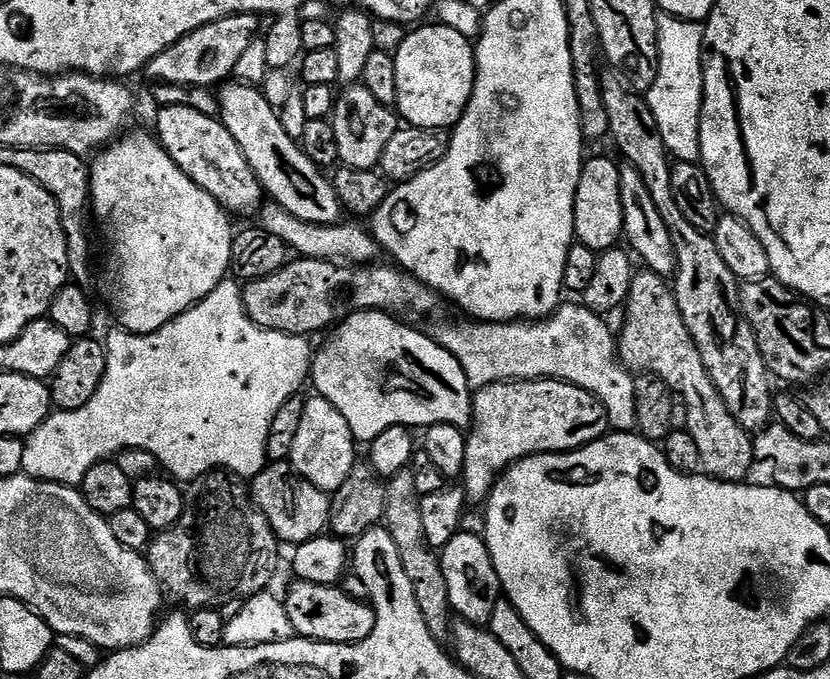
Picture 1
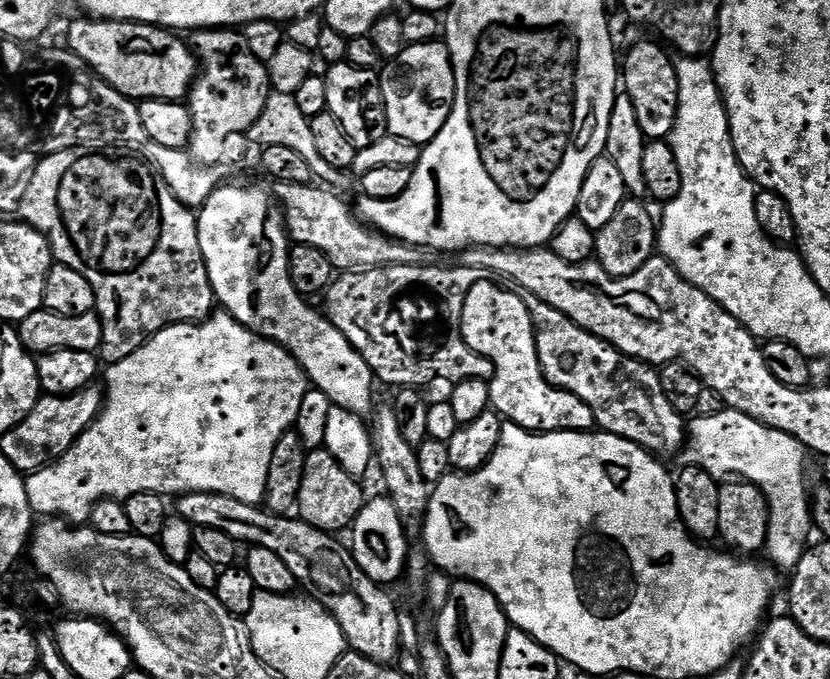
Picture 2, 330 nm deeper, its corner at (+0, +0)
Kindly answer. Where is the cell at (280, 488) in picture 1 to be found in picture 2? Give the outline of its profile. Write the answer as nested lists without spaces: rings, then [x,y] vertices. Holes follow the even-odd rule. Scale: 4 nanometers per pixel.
[[[311,449],[306,458],[306,474],[302,474],[302,490],[298,501],[298,516],[312,527],[320,531],[340,534],[340,531],[351,529],[352,523],[358,518],[358,514],[363,510],[366,503],[364,488],[357,477],[351,476],[338,464],[338,458],[334,462],[328,458],[328,449]]]

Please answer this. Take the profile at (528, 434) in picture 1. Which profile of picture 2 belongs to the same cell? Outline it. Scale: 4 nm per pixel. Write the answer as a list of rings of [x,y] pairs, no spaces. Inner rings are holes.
[[[489,278],[470,286],[470,294],[466,294],[460,319],[460,329],[466,346],[490,358],[496,367],[488,385],[491,407],[499,412],[507,423],[525,428],[527,432],[586,432],[595,429],[597,423],[590,406],[586,406],[586,402],[582,402],[582,398],[578,398],[573,392],[567,392],[548,380],[546,369],[541,366],[538,358],[538,324],[532,321],[533,309],[529,308],[519,291],[495,282],[500,283]]]

